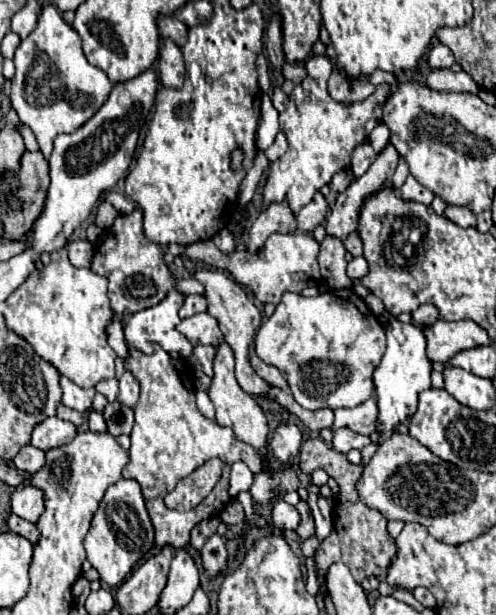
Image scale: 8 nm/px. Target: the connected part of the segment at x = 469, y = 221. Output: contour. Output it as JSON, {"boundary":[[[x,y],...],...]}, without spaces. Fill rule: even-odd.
{"boundary":[[[448,205],[446,213],[444,213],[450,221],[454,221],[460,227],[474,227],[476,225],[476,215],[472,213],[472,209],[468,207],[460,207],[460,205]]]}

